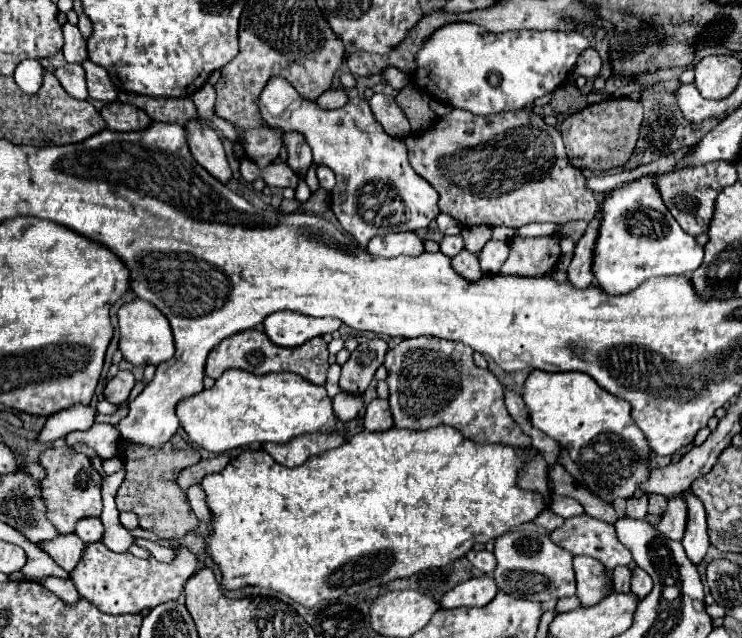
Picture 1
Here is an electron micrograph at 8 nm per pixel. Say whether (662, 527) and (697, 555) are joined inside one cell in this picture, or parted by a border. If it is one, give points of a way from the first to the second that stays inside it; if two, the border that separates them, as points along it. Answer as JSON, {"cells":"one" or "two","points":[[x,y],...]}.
{"cells":"two","points":[[681,541],[681,539],[684,537],[684,532],[687,524],[687,506],[685,500],[683,499],[683,494]]}

